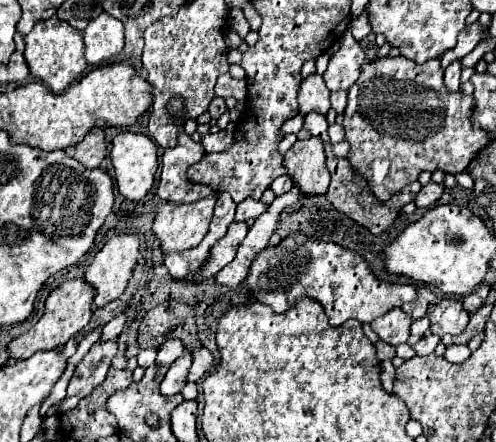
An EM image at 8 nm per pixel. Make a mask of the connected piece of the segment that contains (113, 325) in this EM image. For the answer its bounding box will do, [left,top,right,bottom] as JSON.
[100,313,126,341]

